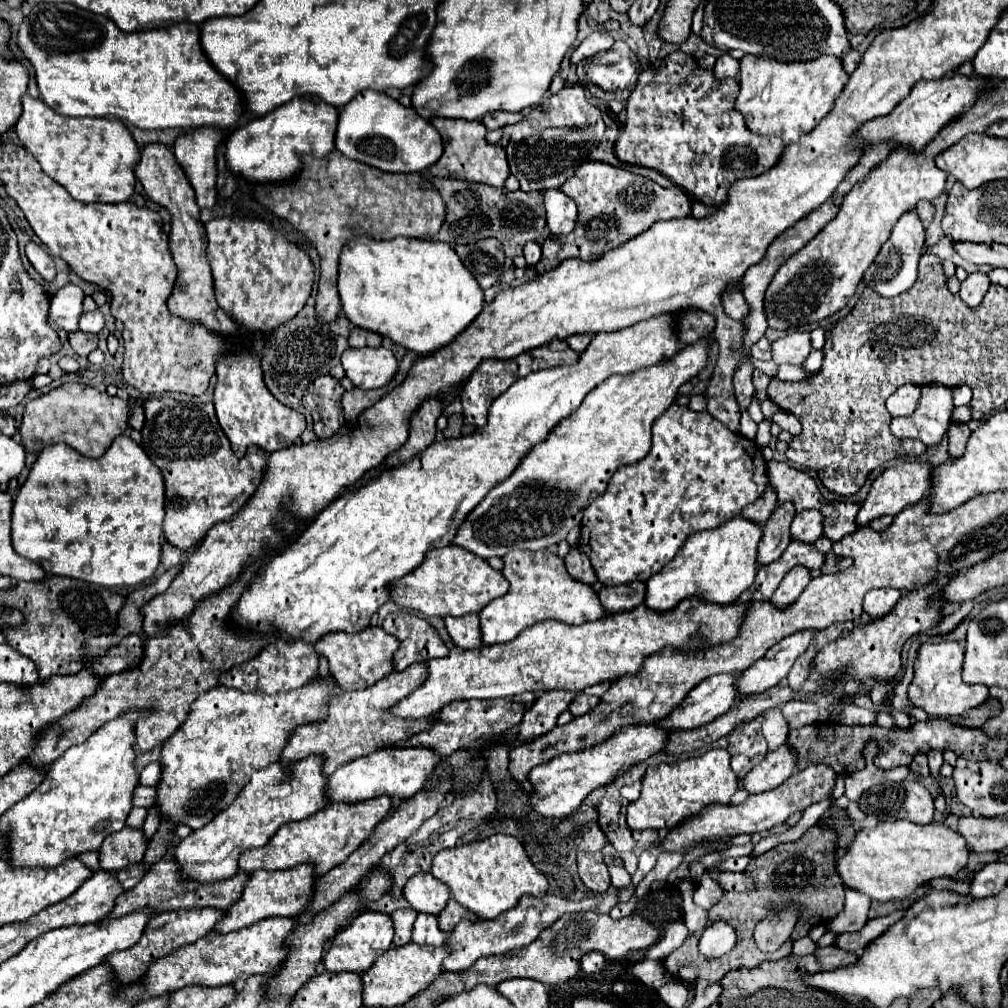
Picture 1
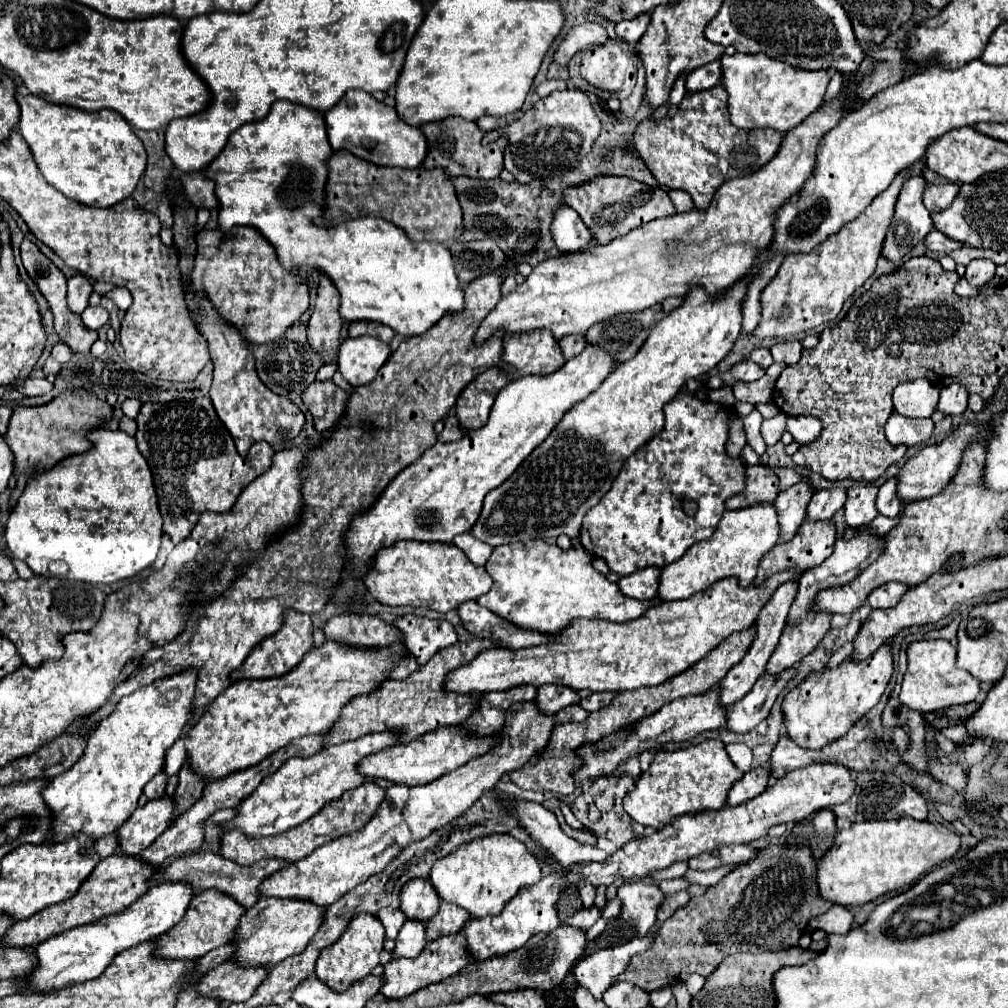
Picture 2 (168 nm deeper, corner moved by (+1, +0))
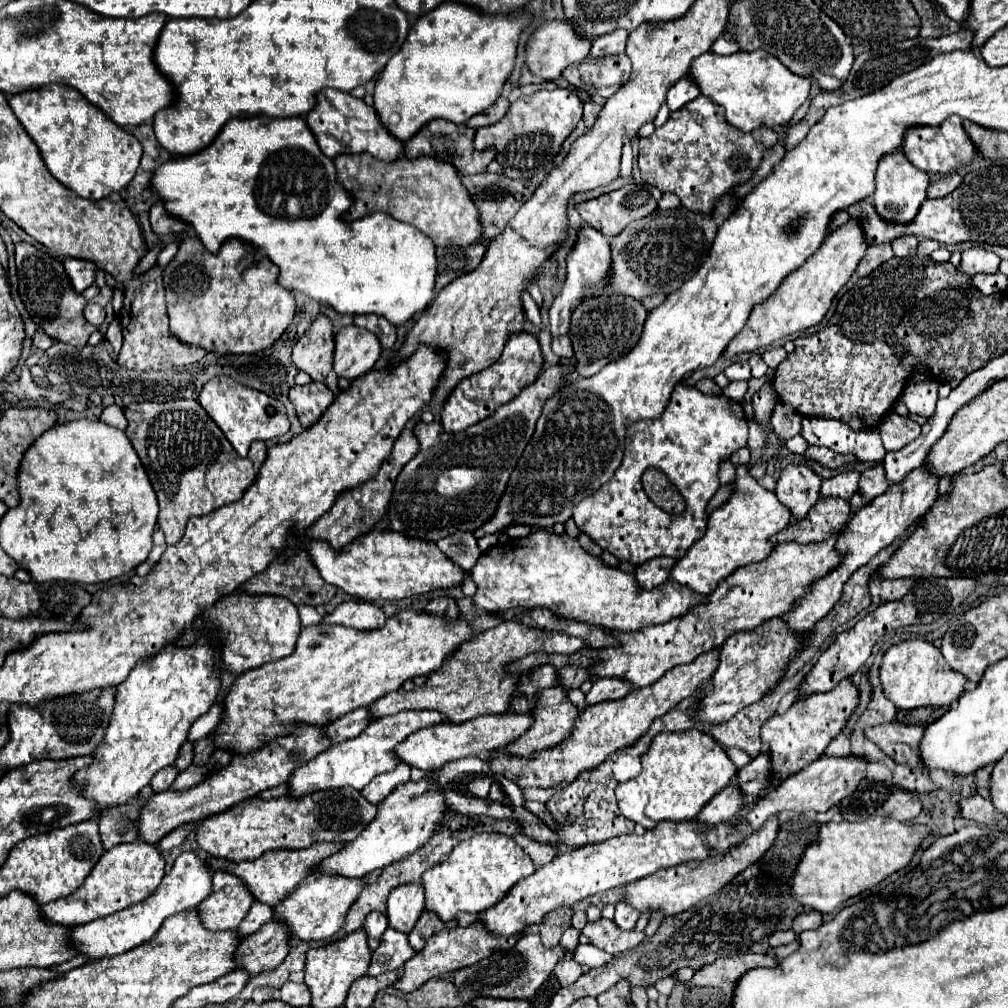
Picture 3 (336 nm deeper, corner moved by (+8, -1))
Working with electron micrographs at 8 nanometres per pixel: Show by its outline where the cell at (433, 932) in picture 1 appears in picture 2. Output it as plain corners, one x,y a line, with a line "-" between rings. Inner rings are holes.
406,921
396,937
396,947
392,951
392,957
410,957
414,959
418,953
422,953
422,949
426,947
426,931
424,931
424,923
420,921

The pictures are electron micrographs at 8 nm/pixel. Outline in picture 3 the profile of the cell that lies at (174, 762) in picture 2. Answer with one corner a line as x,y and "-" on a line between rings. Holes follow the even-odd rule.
211,706
211,710
207,714
203,714
199,720
195,720
195,724
191,726
189,734
187,734
187,742
197,742
199,738
205,738
211,728
215,728
215,724
219,722
221,716
221,706

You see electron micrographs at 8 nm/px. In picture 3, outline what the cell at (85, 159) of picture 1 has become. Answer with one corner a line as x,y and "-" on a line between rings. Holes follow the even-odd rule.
49,84
39,90
27,90
23,94
15,94
9,100
9,106
15,112
21,126
25,128
25,132
37,144
47,170
65,188
73,190
77,196
87,198
87,200
101,200
113,192
121,192
133,180
135,170
141,160
139,140
135,140
135,136
131,136
121,126
117,126
111,118
107,118
101,108
95,108
91,102
87,102
75,88
61,86
61,84

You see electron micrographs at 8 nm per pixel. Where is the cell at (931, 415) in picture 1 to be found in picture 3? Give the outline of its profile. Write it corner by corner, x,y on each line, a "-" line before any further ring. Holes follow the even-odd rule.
889,412
879,422
879,432
881,432
885,450
895,452
895,450
907,446
909,442
913,442
921,434
921,426
917,422
913,422
911,418
903,418
895,412

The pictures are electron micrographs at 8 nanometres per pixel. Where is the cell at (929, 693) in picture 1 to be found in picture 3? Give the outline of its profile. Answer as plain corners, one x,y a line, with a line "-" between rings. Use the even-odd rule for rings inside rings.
905,640
893,644
881,662
881,682
885,696
901,710
919,706
951,706
965,692
967,678
961,672
947,668
941,650
927,640

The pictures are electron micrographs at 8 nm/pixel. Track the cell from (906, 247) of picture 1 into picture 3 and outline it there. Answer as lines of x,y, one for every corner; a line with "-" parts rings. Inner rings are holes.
895,152
885,156
883,160
879,160
877,166
877,190
873,194
873,202
875,202
875,210
879,212
879,216
885,222
891,224
909,224
913,222
913,218
917,216
923,200
927,198
925,192
929,188
929,176
927,172
917,170
903,152

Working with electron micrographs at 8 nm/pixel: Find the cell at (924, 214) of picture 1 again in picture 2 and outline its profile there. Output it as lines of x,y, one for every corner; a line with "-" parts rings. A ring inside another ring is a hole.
944,183
944,185
928,185
924,191
924,205
930,213
946,209
954,197
958,195
958,185
956,183

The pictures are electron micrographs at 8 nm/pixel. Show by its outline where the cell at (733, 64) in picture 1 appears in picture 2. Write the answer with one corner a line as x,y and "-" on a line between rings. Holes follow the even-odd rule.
718,61
714,63
706,63
698,69
694,69
688,77
686,77
686,93
698,93
698,91
706,91
716,87
722,81
722,71

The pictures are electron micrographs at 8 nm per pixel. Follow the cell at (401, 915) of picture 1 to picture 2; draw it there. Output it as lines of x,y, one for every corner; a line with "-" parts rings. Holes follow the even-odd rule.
386,907
386,909
378,911
378,915
376,915
376,917
380,919
380,923
382,923
382,925
384,925
384,929
386,929
386,941
384,941
384,949
390,953
390,951
394,949
396,935
398,935
400,927
404,925
406,917
404,917
404,913
402,913
400,909
390,909
390,907

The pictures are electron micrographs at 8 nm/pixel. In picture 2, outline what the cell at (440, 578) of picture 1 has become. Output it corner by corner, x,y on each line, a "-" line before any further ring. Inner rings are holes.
398,541
396,547
386,547
374,555
374,567
366,575
366,591
384,605
414,605
430,607
436,611
456,609
464,601
474,601
488,593
492,577
484,567
478,567
466,559
466,555
452,543
422,543
422,541

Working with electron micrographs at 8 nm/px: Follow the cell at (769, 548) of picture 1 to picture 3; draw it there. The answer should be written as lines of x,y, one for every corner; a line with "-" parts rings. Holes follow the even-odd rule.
787,466
777,480
775,494
779,502
789,508
795,520
803,520
809,508
819,500
821,478
807,466

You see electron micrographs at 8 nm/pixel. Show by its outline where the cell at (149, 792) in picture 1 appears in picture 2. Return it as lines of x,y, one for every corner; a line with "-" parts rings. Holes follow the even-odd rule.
166,773
156,775
156,777
144,787
144,795
146,795
148,799
160,799
160,797
166,793
166,783
168,783
168,775
166,775

